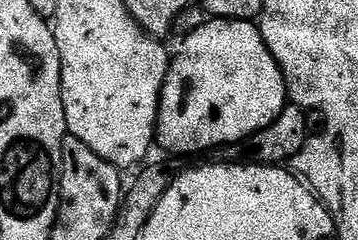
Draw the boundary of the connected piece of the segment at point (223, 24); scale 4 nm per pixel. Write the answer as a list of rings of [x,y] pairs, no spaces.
[[[213,17],[199,29],[192,31],[190,35],[184,36],[180,42],[181,48],[175,51],[175,54],[170,58],[169,72],[165,77],[165,84],[161,90],[161,104],[157,110],[157,133],[155,139],[159,147],[161,143],[163,150],[170,151],[173,155],[197,155],[200,151],[211,150],[212,147],[221,149],[226,145],[240,143],[248,135],[254,135],[259,129],[267,129],[267,125],[271,125],[271,121],[275,121],[275,117],[279,117],[281,110],[287,106],[285,78],[271,53],[271,49],[267,49],[267,45],[261,36],[261,28],[256,22],[247,19],[218,19]]]

